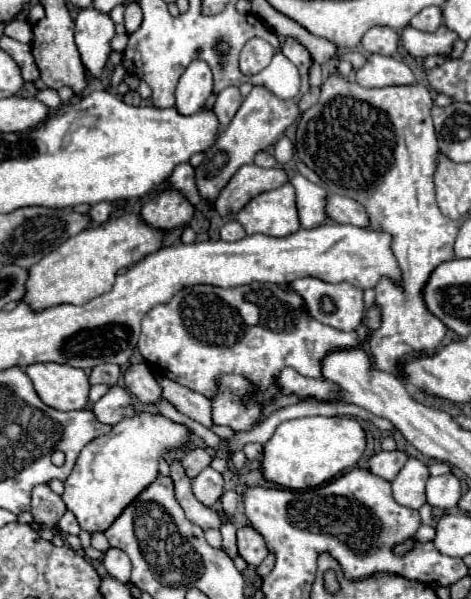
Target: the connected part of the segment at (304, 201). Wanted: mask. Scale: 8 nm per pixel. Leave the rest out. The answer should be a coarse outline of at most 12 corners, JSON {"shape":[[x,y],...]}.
{"shape":[[291,178],[297,192],[301,228],[313,228],[327,220],[321,184]]}

